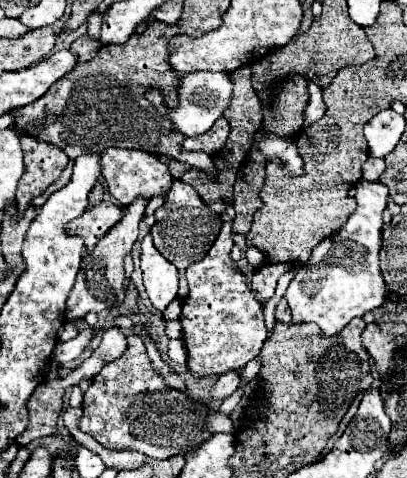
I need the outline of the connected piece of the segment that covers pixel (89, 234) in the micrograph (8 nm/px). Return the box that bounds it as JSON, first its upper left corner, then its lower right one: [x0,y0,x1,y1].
[69,203,123,251]

